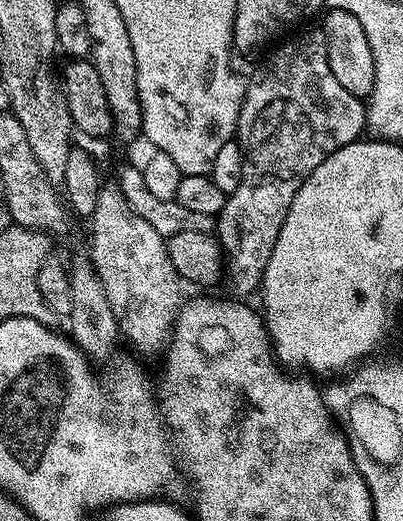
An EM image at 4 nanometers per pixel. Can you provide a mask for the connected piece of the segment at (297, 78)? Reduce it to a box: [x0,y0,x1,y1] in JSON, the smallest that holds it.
[216,28,366,296]

